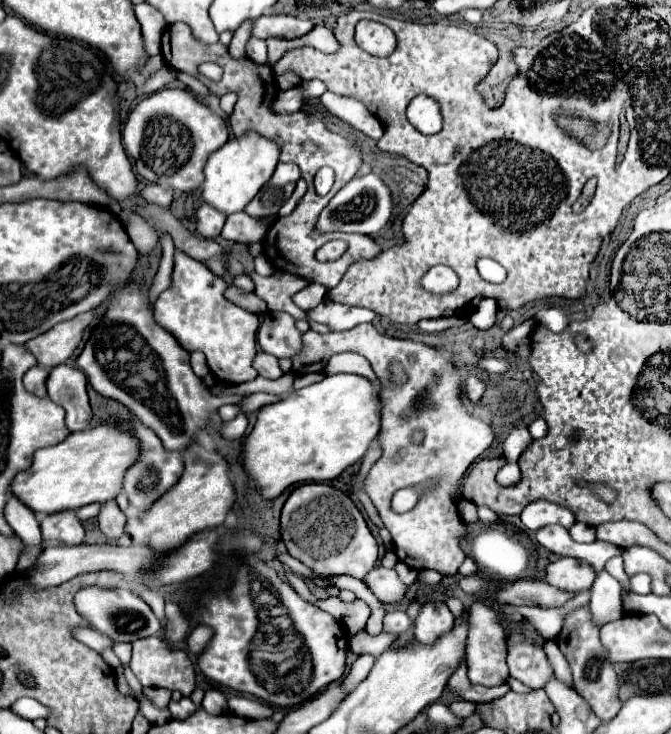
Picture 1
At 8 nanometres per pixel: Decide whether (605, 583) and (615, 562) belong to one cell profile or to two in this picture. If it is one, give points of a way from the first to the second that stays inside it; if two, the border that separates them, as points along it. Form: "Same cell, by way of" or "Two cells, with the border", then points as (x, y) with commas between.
Two cells, with the border (605, 569), (606, 571), (609, 571), (611, 574), (613, 574), (613, 576), (621, 583), (624, 595)

